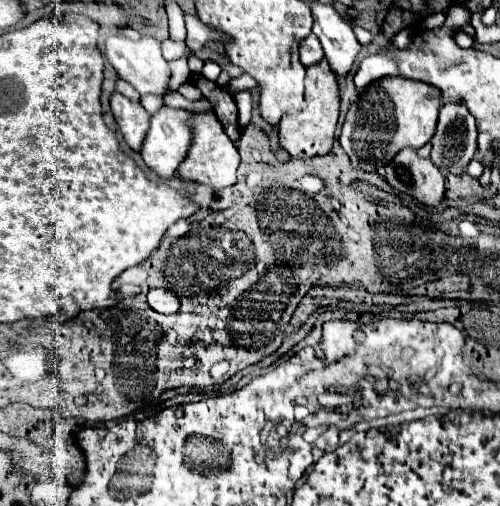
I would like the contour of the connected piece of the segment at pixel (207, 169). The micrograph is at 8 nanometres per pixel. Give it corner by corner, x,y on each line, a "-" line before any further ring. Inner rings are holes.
192,110
190,132
192,132
192,144
186,154
186,160
178,168
178,176
184,180
208,184
212,188
232,186
236,182
236,168
240,164
240,154
234,142
224,132
214,110

